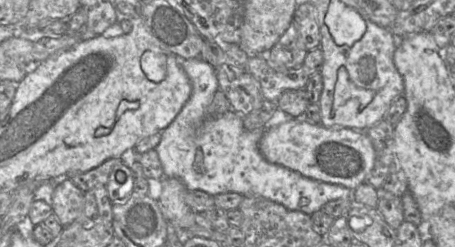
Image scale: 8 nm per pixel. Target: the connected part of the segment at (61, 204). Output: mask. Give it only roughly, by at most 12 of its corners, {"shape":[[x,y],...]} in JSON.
{"shape":[[70,179],[55,186],[51,208],[63,227],[80,215],[84,192]]}

